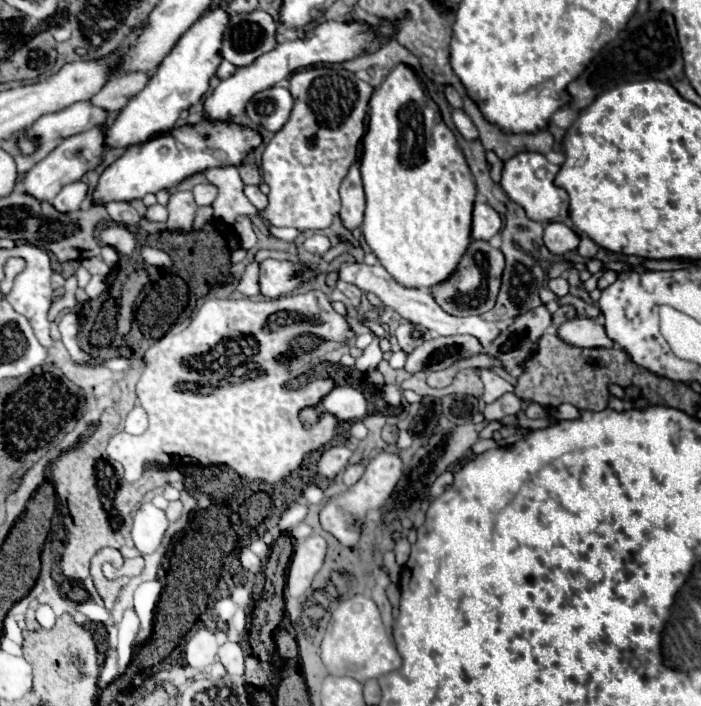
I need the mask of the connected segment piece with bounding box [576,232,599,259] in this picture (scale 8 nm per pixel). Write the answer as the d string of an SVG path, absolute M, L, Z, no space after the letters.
M576 232L580 236L580 244L577 248L578 253L586 258L592 259L598 252L599 247L586 235Z

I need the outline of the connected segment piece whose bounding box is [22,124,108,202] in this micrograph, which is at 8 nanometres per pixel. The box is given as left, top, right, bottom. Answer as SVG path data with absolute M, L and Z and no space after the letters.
M100 124L100 128L90 128L88 132L80 132L76 136L66 138L44 160L40 160L36 166L32 166L32 170L26 172L26 176L22 180L26 192L32 194L38 200L48 200L50 202L62 190L62 186L78 182L86 172L94 170L102 162L102 156L106 152L106 144L104 144L106 130L108 130L108 126Z

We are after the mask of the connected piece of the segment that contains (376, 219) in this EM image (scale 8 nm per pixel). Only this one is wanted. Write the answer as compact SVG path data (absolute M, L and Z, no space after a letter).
M398 64L388 78L374 90L370 102L368 132L362 140L362 182L366 192L366 214L362 222L370 250L392 278L406 288L434 288L456 272L460 256L472 242L472 208L476 184L470 168L456 146L452 130L444 124L438 106L422 90L416 74Z

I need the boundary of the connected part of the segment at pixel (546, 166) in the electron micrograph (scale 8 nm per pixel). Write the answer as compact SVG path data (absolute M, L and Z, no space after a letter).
M520 152L520 154L516 154L516 156L508 158L508 160L504 160L502 182L500 182L500 184L502 184L502 188L506 190L506 194L508 194L516 204L520 204L532 220L540 220L540 222L566 222L566 225L576 232L570 218L568 218L568 214L566 214L566 202L564 202L564 200L568 198L568 196L566 196L566 190L554 184L554 178L556 178L558 170L560 170L560 168L558 168L556 164L550 164L550 162L548 162L542 154L538 154L538 152Z

